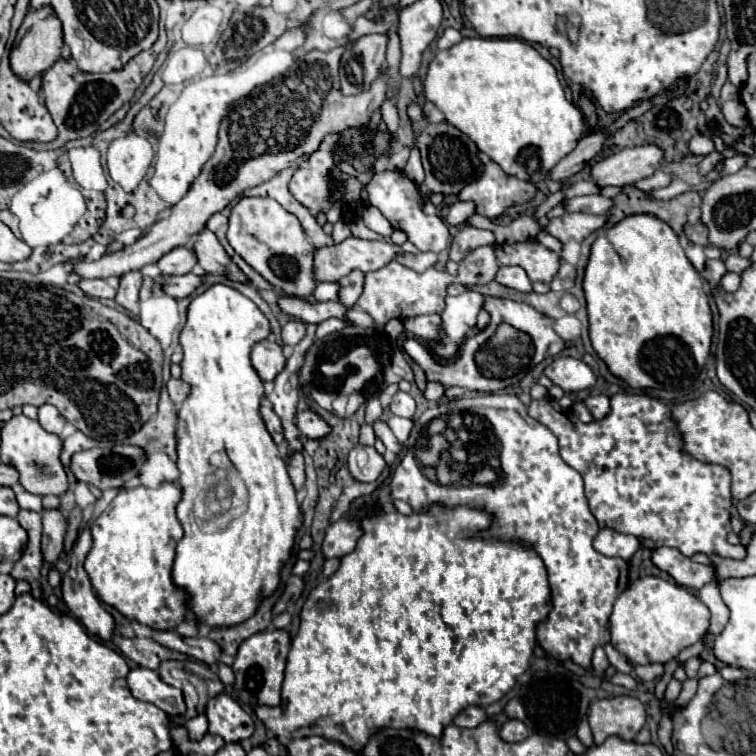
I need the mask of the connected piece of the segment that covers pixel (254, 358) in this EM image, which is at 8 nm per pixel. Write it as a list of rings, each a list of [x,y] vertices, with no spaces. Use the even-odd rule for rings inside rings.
[[[269,340],[257,342],[251,350],[251,364],[263,382],[273,380],[285,366],[285,356],[283,356],[281,346]]]

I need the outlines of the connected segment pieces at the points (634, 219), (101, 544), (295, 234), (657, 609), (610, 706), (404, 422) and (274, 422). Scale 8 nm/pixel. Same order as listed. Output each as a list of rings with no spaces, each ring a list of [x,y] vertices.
[[[637,214],[637,216],[627,216],[623,218],[619,224],[615,224],[613,228],[605,230],[591,246],[591,256],[589,256],[589,264],[585,268],[585,278],[583,278],[583,290],[585,290],[585,298],[587,298],[587,312],[589,312],[589,336],[593,342],[595,352],[599,354],[599,358],[607,364],[607,368],[611,370],[613,376],[625,380],[631,388],[653,388],[653,390],[685,390],[689,388],[699,372],[703,370],[707,358],[709,358],[709,350],[711,350],[711,338],[713,338],[713,316],[709,310],[709,298],[705,292],[705,284],[701,274],[693,268],[693,264],[687,260],[679,238],[675,236],[675,232],[661,222],[655,216],[649,214]]]
[[[169,482],[161,484],[159,488],[139,486],[121,490],[115,500],[101,512],[101,516],[91,524],[93,546],[85,558],[85,572],[91,578],[91,586],[97,598],[119,610],[127,620],[135,620],[153,630],[175,630],[187,614],[187,596],[171,580],[175,546],[183,536],[183,528],[175,516],[179,500],[181,490]]]
[[[241,198],[229,214],[227,240],[233,250],[255,268],[273,288],[281,288],[287,296],[305,298],[313,292],[313,246],[309,244],[299,220],[285,212],[273,198]]]
[[[647,576],[629,584],[629,588],[615,600],[609,622],[613,648],[631,664],[667,664],[675,660],[683,648],[695,644],[707,632],[709,610],[687,588]]]
[[[615,696],[595,700],[589,706],[589,726],[595,744],[603,744],[609,736],[633,740],[645,724],[645,708],[633,696]]]
[[[393,416],[387,424],[389,424],[391,432],[395,434],[395,438],[399,440],[399,444],[403,444],[409,438],[409,432],[413,428],[413,422],[409,418],[399,418],[399,416]]]
[[[261,406],[261,416],[263,416],[263,422],[265,422],[271,438],[275,440],[275,444],[281,446],[285,442],[285,436],[283,436],[283,428],[281,428],[279,416],[273,412],[273,408],[267,408],[267,406]]]

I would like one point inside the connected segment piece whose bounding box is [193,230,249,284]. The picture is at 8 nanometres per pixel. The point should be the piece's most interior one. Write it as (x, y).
(212, 258)

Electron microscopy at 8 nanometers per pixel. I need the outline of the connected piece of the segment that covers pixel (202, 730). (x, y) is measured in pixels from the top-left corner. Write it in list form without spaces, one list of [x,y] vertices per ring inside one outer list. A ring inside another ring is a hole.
[[[199,714],[199,716],[191,718],[187,722],[187,730],[189,730],[189,736],[193,740],[201,740],[207,734],[207,716],[205,714]]]

